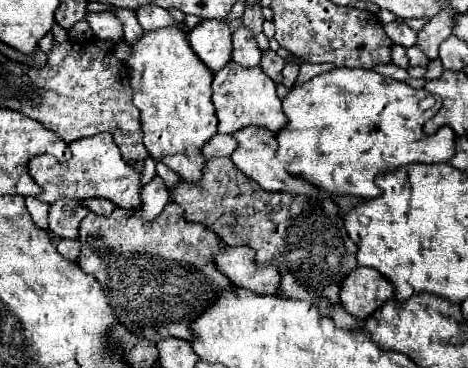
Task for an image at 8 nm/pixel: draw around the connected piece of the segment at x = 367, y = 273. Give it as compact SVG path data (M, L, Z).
M356 268L342 284L342 308L356 320L366 320L386 300L394 298L394 284L374 268Z

